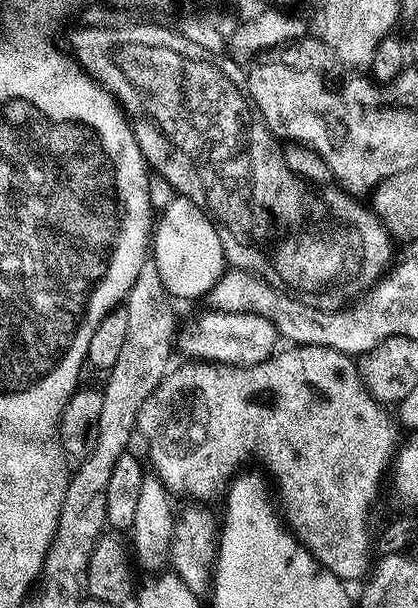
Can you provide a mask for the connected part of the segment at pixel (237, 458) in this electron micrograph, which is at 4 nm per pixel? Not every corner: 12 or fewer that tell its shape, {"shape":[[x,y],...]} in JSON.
{"shape":[[351,354],[194,359],[136,433],[171,494],[245,461],[339,581],[399,430]]}

